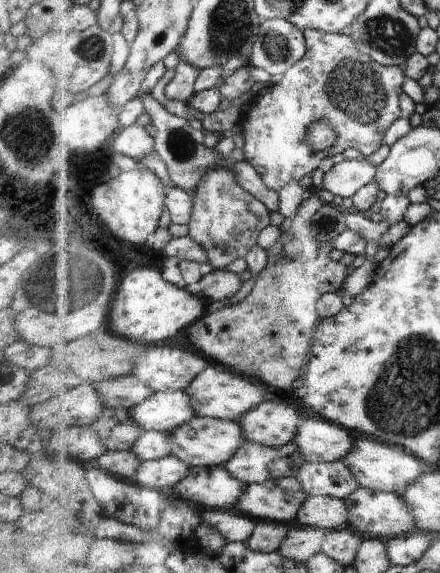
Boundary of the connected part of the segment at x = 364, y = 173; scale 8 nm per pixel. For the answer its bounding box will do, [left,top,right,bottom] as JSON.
[321,158,378,198]

